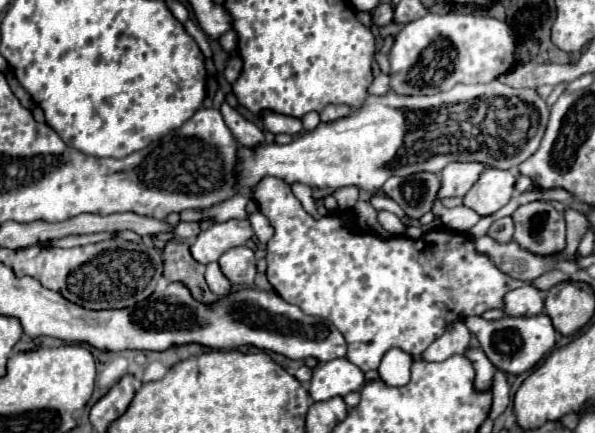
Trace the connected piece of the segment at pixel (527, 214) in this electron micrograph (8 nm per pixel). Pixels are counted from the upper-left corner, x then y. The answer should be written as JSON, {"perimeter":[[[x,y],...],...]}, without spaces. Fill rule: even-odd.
{"perimeter":[[[548,202],[518,206],[514,218],[514,240],[534,254],[556,254],[566,246],[564,216]]]}

